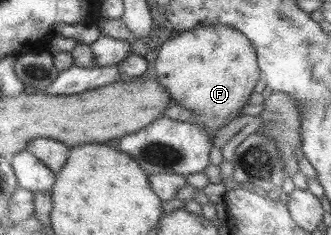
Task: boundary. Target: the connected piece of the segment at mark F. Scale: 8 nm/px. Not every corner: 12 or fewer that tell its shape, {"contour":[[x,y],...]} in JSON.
{"contour":[[224,24],[173,33],[154,74],[211,141],[261,78]]}

